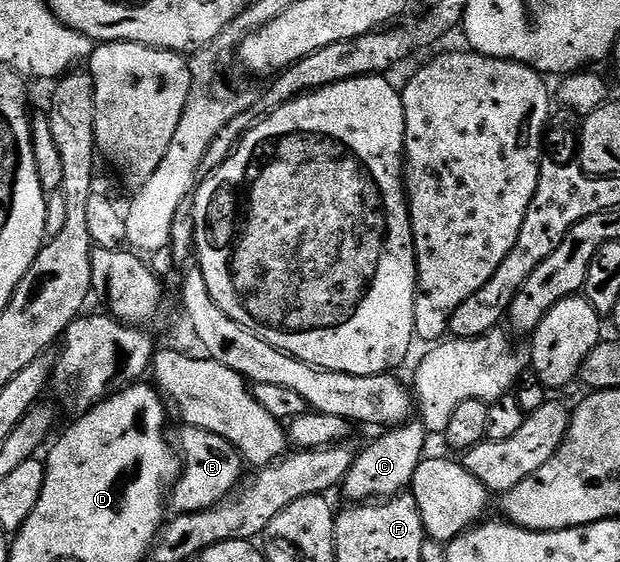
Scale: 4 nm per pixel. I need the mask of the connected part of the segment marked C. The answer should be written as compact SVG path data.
M411 420L400 426L384 429L376 442L371 442L355 455L355 463L349 468L341 483L341 491L355 504L368 500L386 500L400 492L415 478L419 465L423 462L423 453L427 450L429 432L423 427L422 421Z

